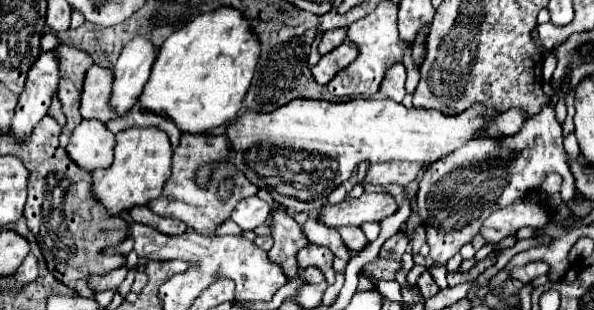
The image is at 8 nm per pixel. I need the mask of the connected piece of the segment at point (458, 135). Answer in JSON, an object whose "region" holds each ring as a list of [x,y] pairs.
{"region":[[[357,97],[345,103],[295,99],[295,103],[287,103],[287,107],[279,107],[279,111],[267,115],[247,111],[231,123],[227,135],[233,141],[231,163],[235,163],[251,183],[267,189],[285,209],[317,211],[327,205],[327,195],[345,183],[361,161],[419,161],[431,165],[469,139],[479,137],[477,131],[497,115],[499,113],[487,111],[483,105],[475,105],[461,115],[443,117],[439,111],[405,109],[391,99]]]}

